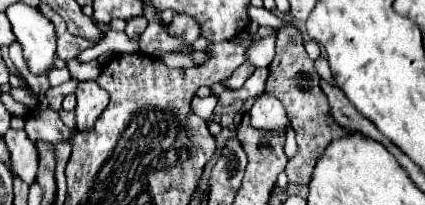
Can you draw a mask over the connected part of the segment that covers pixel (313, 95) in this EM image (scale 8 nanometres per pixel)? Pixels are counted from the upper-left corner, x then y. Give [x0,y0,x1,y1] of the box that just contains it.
[265,21,345,185]

